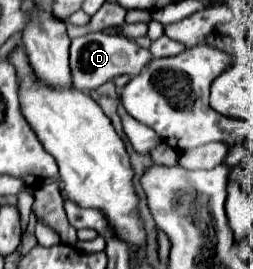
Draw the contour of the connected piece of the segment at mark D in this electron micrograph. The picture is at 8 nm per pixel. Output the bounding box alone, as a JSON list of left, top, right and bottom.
[70,32,152,92]

